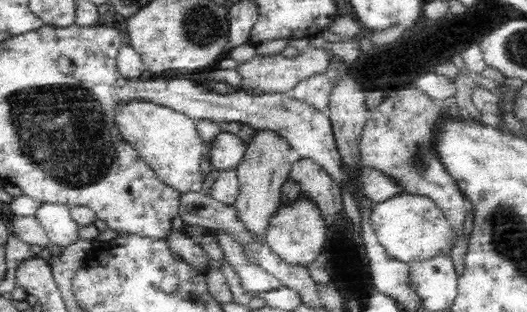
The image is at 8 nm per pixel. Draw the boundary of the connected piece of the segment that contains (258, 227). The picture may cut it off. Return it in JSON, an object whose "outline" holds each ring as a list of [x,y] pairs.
{"outline":[[[270,130],[256,131],[251,141],[246,145],[246,152],[240,164],[235,168],[240,188],[233,207],[236,209],[238,222],[240,222],[240,225],[244,225],[244,229],[248,231],[248,236],[254,239],[252,245],[242,245],[245,256],[251,264],[260,268],[260,263],[256,261],[258,252],[254,251],[254,243],[261,243],[265,240],[271,218],[282,205],[282,187],[289,179],[292,165],[288,158],[291,148],[284,139]]]}

